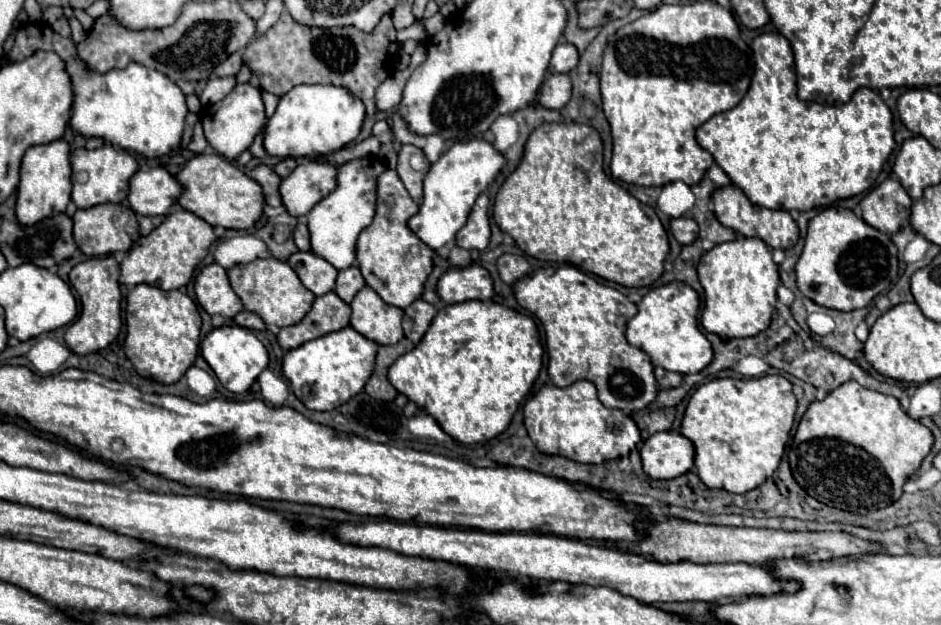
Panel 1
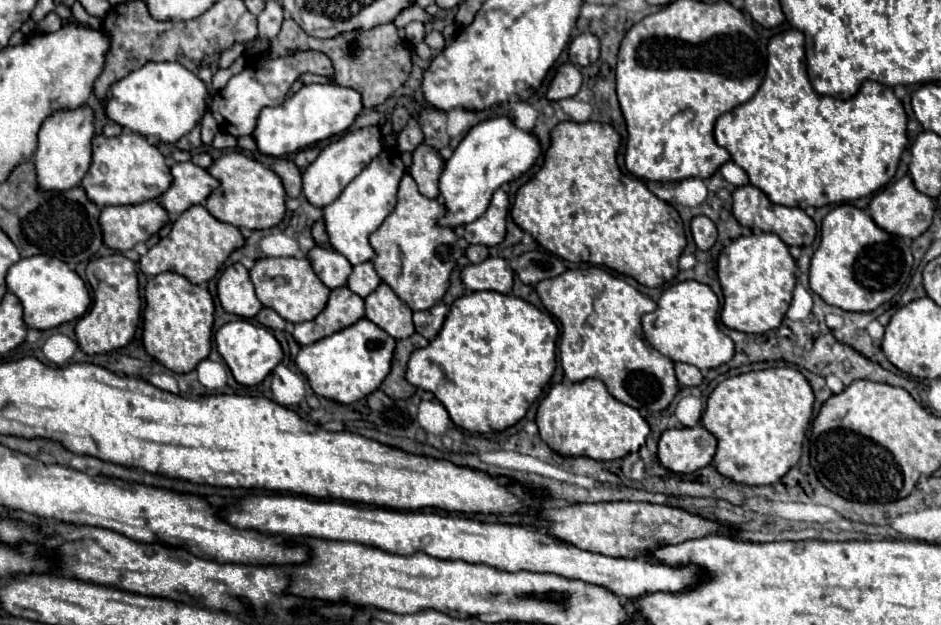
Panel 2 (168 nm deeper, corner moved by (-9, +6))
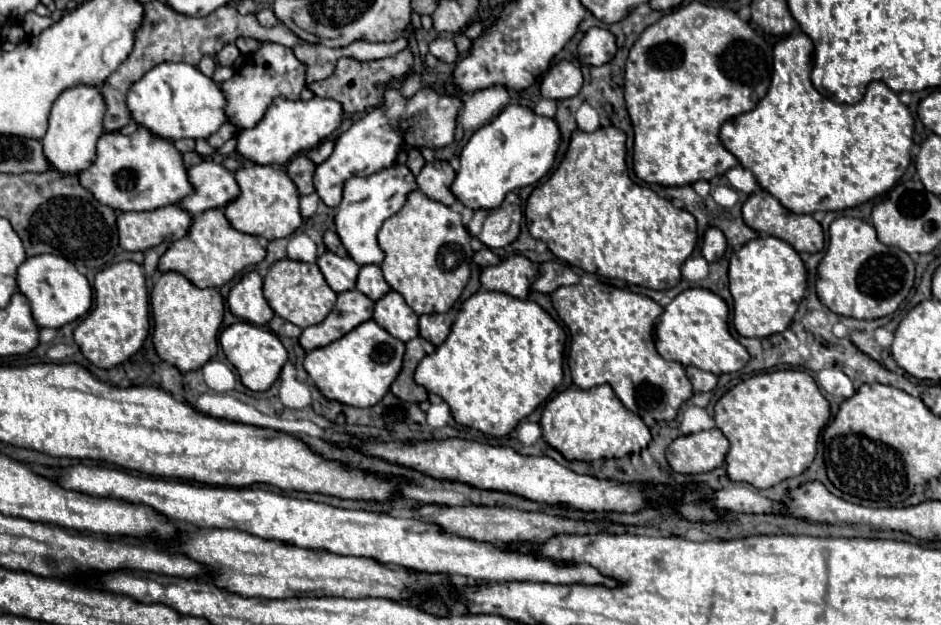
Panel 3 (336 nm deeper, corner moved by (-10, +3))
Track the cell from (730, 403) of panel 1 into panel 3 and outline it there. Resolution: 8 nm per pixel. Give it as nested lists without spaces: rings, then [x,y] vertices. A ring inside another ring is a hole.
[[[773,371],[759,373],[735,385],[725,393],[715,405],[715,423],[729,439],[731,449],[727,453],[727,473],[731,481],[749,483],[755,489],[767,489],[777,485],[783,479],[801,475],[815,459],[817,441],[825,425],[829,423],[831,407],[829,401],[821,395],[813,377],[805,371]]]

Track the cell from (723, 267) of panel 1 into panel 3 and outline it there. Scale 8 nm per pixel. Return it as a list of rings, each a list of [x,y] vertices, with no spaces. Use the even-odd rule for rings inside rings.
[[[757,237],[731,255],[729,289],[735,299],[733,325],[743,337],[769,337],[781,333],[793,321],[805,295],[807,271],[799,253],[777,237]]]

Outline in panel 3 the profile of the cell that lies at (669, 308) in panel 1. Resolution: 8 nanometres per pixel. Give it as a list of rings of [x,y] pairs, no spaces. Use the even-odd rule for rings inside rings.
[[[687,289],[679,293],[663,311],[657,321],[657,351],[667,361],[693,365],[713,375],[733,373],[747,365],[747,349],[729,333],[729,307],[727,303],[707,289]]]

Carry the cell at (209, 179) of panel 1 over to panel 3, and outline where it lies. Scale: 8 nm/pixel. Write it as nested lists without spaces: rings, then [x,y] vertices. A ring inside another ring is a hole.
[[[249,165],[237,171],[235,179],[241,187],[241,195],[229,205],[225,205],[223,213],[237,231],[273,241],[273,239],[289,237],[303,223],[303,217],[299,211],[301,195],[285,169],[271,167],[271,165]]]

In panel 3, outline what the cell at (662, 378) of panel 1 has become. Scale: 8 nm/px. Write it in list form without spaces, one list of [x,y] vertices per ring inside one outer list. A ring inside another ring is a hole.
[[[685,367],[685,371],[687,371],[689,381],[693,383],[695,393],[707,393],[717,385],[717,375],[713,375],[713,373],[701,371],[697,367]]]

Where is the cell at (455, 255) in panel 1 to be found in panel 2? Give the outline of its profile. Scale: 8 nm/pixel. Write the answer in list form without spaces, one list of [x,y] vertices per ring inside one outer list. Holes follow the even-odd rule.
[[[468,246],[466,256],[470,262],[482,262],[488,258],[488,248],[486,246]]]

